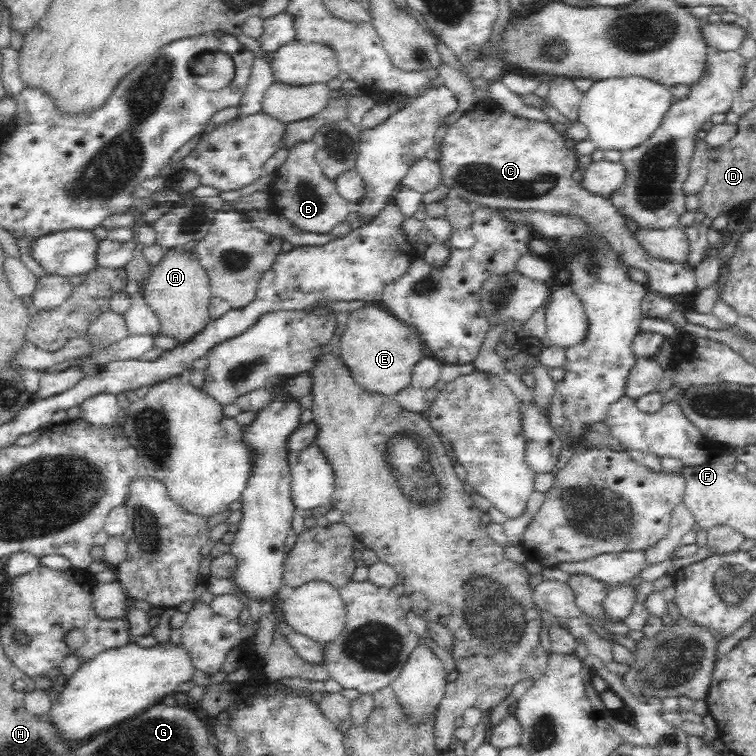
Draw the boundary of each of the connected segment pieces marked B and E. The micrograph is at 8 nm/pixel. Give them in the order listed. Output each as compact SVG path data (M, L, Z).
M313 140L298 142L290 147L286 160L274 173L274 185L267 193L274 204L274 211L286 218L292 228L300 232L324 234L332 230L335 224L349 220L353 207L341 197L335 182L322 171L322 166L315 159L316 149Z
M368 304L350 313L341 335L341 360L352 378L366 392L393 396L411 385L415 364L425 357L416 329L397 320L391 313Z

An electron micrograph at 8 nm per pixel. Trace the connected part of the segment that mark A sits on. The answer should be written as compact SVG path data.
M178 249L165 251L162 260L153 268L148 284L144 286L145 304L160 321L159 335L174 338L178 346L187 344L206 329L211 320L208 311L211 298L205 268L202 268L190 253L179 252Z

